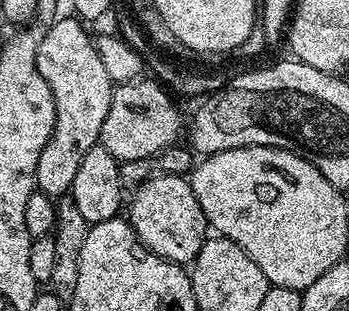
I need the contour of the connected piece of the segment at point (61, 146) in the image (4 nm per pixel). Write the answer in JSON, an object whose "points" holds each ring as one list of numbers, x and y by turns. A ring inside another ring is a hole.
{"points":[[55,18,45,28,36,57,40,77,44,77,44,81,48,81,48,89,52,89,56,121,52,137,40,153,34,182,37,190,51,197,62,197,69,192,72,180,80,170,80,161,84,161,88,149,99,146,104,117,108,117,108,105,114,95,114,87,104,69,95,40,90,39,89,33,82,28,85,27,83,20,69,18]]}

